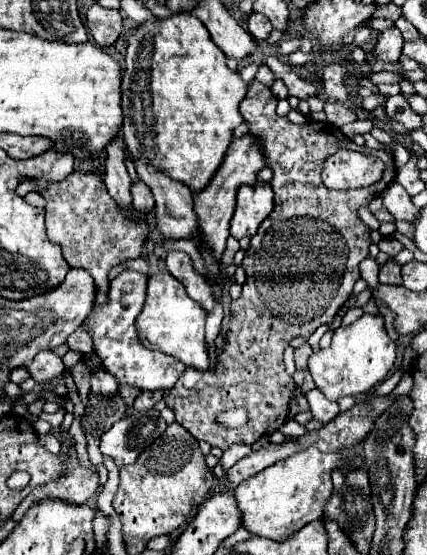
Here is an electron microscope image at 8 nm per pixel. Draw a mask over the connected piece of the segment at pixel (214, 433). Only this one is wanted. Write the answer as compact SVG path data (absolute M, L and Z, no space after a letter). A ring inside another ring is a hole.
M251 81L247 97L241 101L239 111L243 119L249 123L249 133L261 139L261 151L267 159L269 169L273 171L273 193L275 193L275 207L269 217L259 225L257 233L251 237L247 257L243 259L241 267L247 271L247 281L243 285L243 295L237 301L231 301L229 309L229 333L223 351L217 355L217 367L221 373L201 375L201 371L187 367L173 389L167 391L165 403L175 411L175 421L183 425L197 441L207 441L213 447L227 449L233 443L255 443L263 435L275 433L289 415L289 403L295 391L295 381L285 373L283 351L293 337L309 337L319 325L327 325L335 319L341 305L349 299L355 281L359 275L359 263L369 255L371 233L367 233L367 225L359 219L357 209L361 205L369 205L379 193L383 193L397 175L397 167L389 153L373 153L385 163L385 175L377 183L365 189L349 189L349 191L329 191L321 181L321 169L325 159L339 149L363 151L369 153L367 147L355 149L357 145L343 137L343 133L331 123L307 123L295 125L291 121L277 121L279 115L275 113L277 97L271 93L269 87ZM233 407L245 407L249 411L249 421L241 429L225 429L215 423L215 415Z

